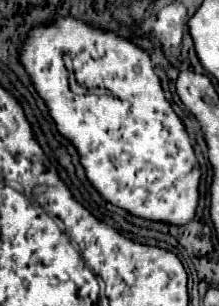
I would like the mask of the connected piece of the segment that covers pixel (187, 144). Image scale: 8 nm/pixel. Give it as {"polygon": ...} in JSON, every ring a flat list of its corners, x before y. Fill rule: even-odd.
{"polygon":[[63,16,39,24,29,32,25,46,19,50,19,62,29,74,37,94,45,102,59,134,75,146,87,180,101,194,103,200,127,210,137,218,173,226,185,226,195,218,201,182,199,162,185,122,175,114,171,100,165,96,161,80,155,72,155,64,145,48,133,44,129,38,117,32,91,26,89,22,79,18],[63,50,67,50,67,54,73,58,75,78,83,88,107,90,109,94,73,94,67,82]]}

